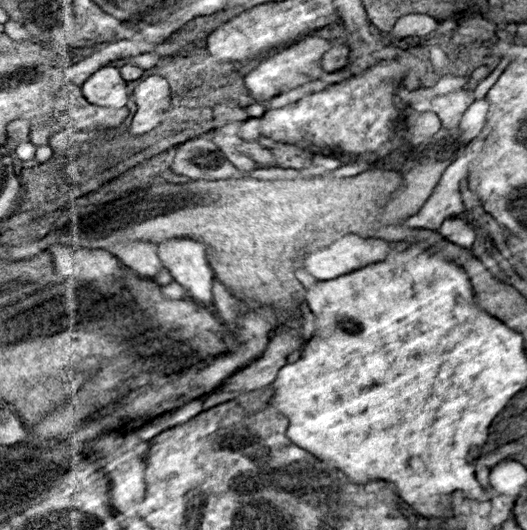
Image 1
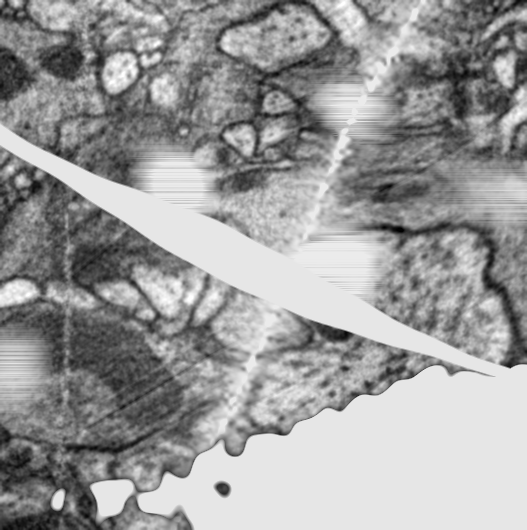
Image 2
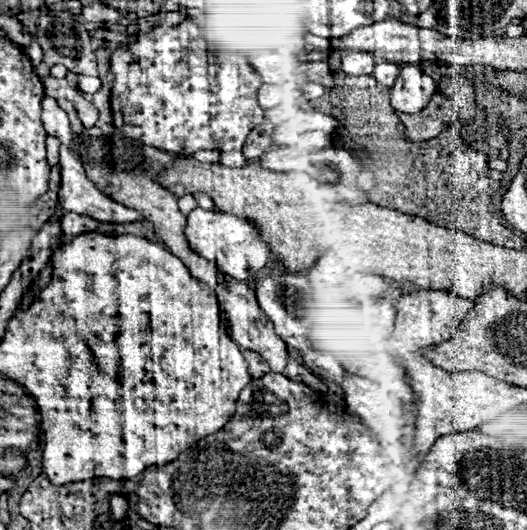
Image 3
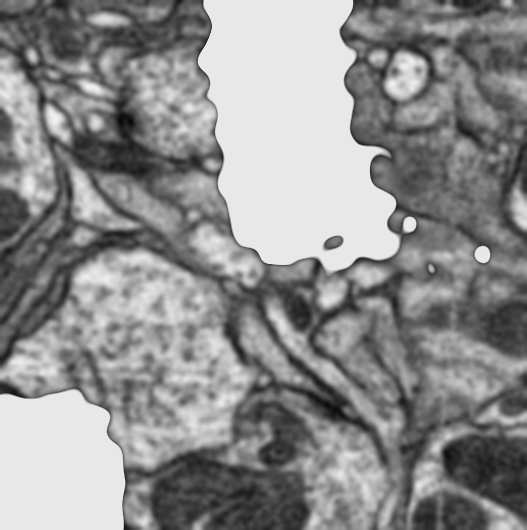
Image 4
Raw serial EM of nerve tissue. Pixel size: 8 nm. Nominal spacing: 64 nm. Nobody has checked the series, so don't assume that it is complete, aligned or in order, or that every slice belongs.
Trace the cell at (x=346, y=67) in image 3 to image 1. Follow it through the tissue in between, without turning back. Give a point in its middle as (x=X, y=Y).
(x=148, y=61)

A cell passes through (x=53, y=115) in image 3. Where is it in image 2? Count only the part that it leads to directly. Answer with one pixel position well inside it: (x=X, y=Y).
(x=506, y=65)

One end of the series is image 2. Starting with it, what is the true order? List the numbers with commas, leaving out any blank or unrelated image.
2, 1, 4, 3

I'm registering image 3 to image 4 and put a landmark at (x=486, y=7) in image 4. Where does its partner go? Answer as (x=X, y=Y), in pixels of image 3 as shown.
(x=489, y=33)

